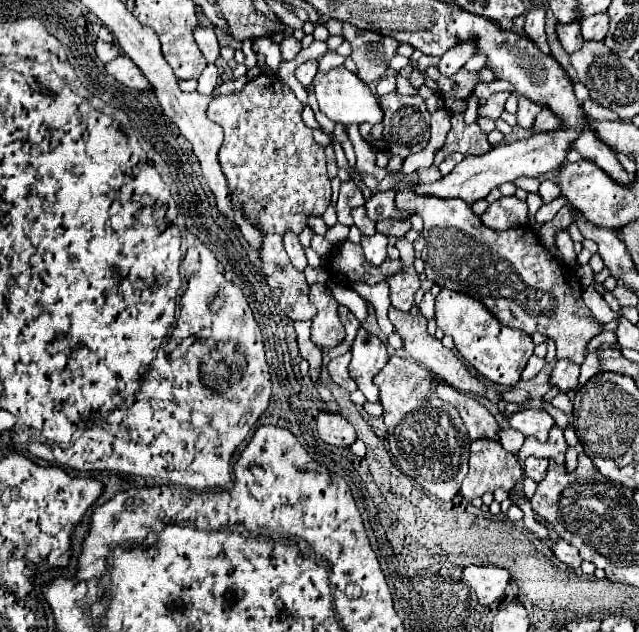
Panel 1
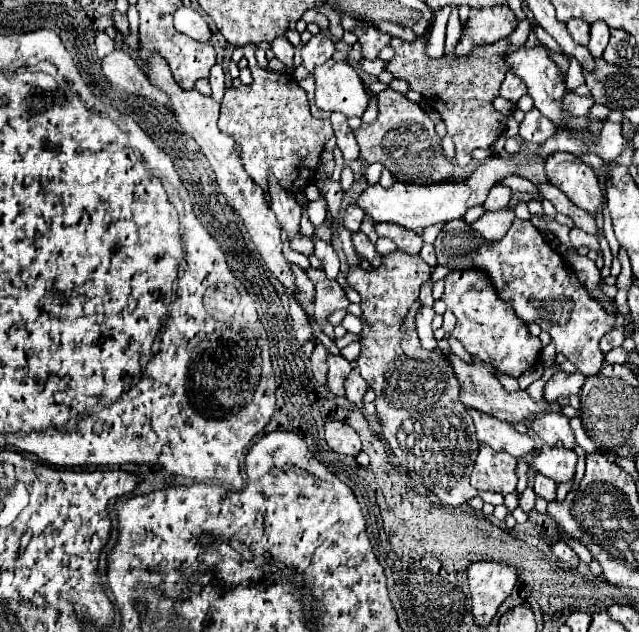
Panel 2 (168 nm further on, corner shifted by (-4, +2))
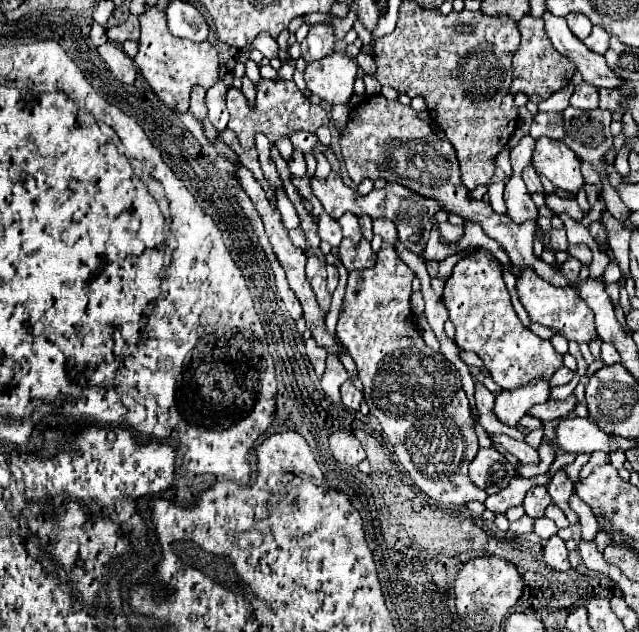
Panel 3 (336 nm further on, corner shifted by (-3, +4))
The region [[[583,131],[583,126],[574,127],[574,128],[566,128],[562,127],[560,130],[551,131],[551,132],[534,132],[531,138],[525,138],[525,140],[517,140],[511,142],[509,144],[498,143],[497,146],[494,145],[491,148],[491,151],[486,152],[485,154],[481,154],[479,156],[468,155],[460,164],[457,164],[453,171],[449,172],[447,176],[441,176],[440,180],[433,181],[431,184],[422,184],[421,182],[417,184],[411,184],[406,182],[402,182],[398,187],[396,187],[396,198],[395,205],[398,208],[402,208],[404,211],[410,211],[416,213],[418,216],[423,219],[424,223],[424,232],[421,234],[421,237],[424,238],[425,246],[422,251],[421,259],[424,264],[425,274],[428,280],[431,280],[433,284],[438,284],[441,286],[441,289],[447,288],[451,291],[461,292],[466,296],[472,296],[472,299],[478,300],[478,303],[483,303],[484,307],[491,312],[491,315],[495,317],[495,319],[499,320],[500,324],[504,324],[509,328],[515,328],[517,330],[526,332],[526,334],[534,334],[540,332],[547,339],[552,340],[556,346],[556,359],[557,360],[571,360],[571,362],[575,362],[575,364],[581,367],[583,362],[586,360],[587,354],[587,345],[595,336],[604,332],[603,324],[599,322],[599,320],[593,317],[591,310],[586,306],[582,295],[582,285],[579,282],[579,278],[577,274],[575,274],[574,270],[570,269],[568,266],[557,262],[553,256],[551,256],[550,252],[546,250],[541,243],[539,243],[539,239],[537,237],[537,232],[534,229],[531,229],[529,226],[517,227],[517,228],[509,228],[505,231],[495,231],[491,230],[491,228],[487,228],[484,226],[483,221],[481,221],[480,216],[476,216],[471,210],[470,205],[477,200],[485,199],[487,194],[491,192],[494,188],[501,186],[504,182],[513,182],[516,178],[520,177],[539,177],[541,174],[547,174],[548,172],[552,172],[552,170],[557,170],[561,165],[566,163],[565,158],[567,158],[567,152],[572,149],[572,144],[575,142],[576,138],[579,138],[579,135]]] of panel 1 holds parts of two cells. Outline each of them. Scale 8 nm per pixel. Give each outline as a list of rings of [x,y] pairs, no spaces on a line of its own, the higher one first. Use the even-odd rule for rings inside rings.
[[[583,126],[566,128],[551,132],[534,132],[531,138],[517,140],[509,144],[498,143],[491,151],[479,156],[468,155],[447,176],[431,184],[414,184],[412,192],[417,196],[436,196],[444,200],[459,198],[472,205],[477,200],[485,199],[487,194],[504,182],[513,182],[520,177],[539,177],[552,170],[557,170],[566,163],[567,152],[572,149],[572,144],[583,131]]]
[[[402,182],[398,187],[396,187],[395,205],[398,206],[398,208],[402,208],[404,211],[414,212],[423,219],[424,232],[421,234],[421,237],[424,238],[425,246],[420,254],[420,258],[425,262],[424,272],[427,275],[426,277],[428,280],[431,280],[433,284],[441,286],[441,289],[447,288],[451,291],[461,292],[466,296],[472,296],[472,299],[478,300],[478,303],[483,303],[484,307],[491,312],[491,315],[494,316],[495,319],[499,320],[500,324],[504,324],[504,326],[515,328],[530,335],[540,332],[547,339],[552,340],[553,343],[555,343],[557,360],[571,360],[571,362],[575,362],[575,364],[581,367],[583,362],[586,360],[587,345],[591,340],[593,340],[593,338],[595,338],[595,336],[604,332],[604,330],[603,324],[593,317],[591,310],[589,310],[583,298],[581,298],[582,285],[581,282],[579,282],[577,274],[574,273],[575,271],[570,269],[568,266],[557,262],[557,260],[551,256],[550,252],[539,243],[540,240],[537,237],[537,232],[534,231],[534,229],[531,229],[531,227],[523,226],[509,228],[505,231],[491,230],[491,228],[484,226],[480,216],[476,216],[473,210],[471,210],[470,205],[464,200],[460,200],[459,198],[444,200],[436,196],[417,196],[417,194],[412,192],[413,186],[414,184],[406,184],[406,182]]]

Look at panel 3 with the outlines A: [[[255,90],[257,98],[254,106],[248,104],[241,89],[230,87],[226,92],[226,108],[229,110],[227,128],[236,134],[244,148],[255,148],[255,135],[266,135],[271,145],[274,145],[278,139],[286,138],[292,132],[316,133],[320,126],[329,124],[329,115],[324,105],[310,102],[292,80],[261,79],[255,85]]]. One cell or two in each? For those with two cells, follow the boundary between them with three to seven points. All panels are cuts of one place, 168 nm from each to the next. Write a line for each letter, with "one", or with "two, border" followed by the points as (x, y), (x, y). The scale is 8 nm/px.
A: one

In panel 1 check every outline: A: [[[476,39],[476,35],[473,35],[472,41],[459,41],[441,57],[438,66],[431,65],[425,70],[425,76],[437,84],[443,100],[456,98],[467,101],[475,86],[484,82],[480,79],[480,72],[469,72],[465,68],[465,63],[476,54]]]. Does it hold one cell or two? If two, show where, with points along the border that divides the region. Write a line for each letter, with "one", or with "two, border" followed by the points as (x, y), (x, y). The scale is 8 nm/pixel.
A: two, border (438, 66), (438, 70), (447, 76), (464, 67)

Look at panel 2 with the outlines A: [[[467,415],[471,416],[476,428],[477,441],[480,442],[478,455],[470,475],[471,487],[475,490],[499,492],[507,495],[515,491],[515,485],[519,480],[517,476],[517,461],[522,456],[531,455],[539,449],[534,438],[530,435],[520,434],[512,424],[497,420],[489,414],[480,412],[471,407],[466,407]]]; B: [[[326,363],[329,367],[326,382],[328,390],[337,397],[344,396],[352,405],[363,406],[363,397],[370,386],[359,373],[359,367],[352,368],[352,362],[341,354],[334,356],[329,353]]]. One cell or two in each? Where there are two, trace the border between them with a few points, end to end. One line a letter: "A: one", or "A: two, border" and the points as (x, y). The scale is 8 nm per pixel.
A: two, border (480, 443), (486, 443), (497, 450), (510, 453), (517, 459)
B: two, border (352, 368), (344, 379), (344, 395)

